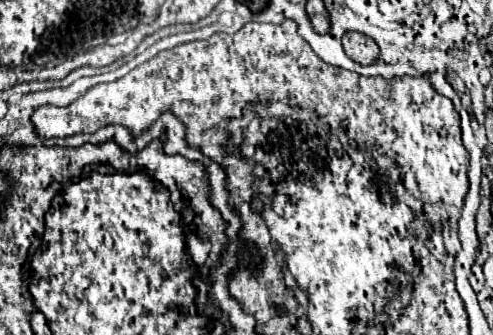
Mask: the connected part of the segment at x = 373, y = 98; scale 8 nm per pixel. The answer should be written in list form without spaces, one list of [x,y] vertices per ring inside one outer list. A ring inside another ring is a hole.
[[[286,21],[286,23],[280,23],[280,25],[248,23],[248,25],[244,25],[244,27],[242,27],[238,33],[234,33],[234,35],[214,33],[214,35],[208,37],[208,39],[190,41],[190,43],[182,43],[182,45],[188,45],[188,51],[178,51],[178,53],[172,53],[172,55],[160,51],[154,59],[138,65],[138,67],[132,69],[128,75],[124,75],[124,77],[120,77],[120,79],[116,79],[116,81],[112,81],[112,83],[98,83],[98,85],[94,85],[90,91],[86,91],[82,97],[78,97],[78,99],[76,99],[74,103],[70,103],[68,107],[52,107],[52,105],[46,105],[46,107],[36,109],[34,115],[32,115],[32,121],[34,121],[34,125],[36,125],[38,135],[40,135],[40,137],[68,137],[68,135],[76,135],[76,133],[94,133],[96,129],[100,129],[100,127],[104,127],[104,125],[110,125],[110,123],[126,125],[126,127],[132,131],[132,135],[140,135],[144,129],[148,129],[148,127],[160,117],[162,111],[168,111],[168,109],[170,109],[170,111],[174,111],[174,115],[176,115],[182,123],[186,123],[186,127],[188,127],[188,143],[194,145],[194,147],[198,147],[204,155],[208,155],[210,159],[214,159],[214,161],[218,161],[220,165],[226,167],[226,171],[228,171],[228,189],[230,189],[230,191],[250,191],[250,177],[246,179],[246,171],[244,171],[244,169],[238,169],[238,163],[242,161],[242,157],[240,157],[238,149],[236,149],[234,145],[230,145],[228,121],[242,117],[244,111],[246,111],[246,105],[248,105],[250,101],[258,101],[258,103],[264,103],[264,101],[280,101],[280,103],[286,103],[286,105],[290,105],[290,107],[312,109],[326,127],[342,127],[342,129],[346,129],[346,135],[348,135],[352,141],[356,141],[358,147],[364,147],[364,149],[368,149],[368,151],[378,149],[380,155],[388,155],[388,157],[400,167],[404,187],[406,187],[416,199],[420,199],[420,201],[424,203],[424,213],[426,213],[430,219],[434,217],[434,229],[432,229],[434,233],[426,239],[426,249],[430,251],[430,255],[456,255],[456,253],[458,253],[460,241],[458,241],[458,235],[456,235],[456,223],[458,223],[458,217],[460,217],[460,211],[462,211],[462,205],[464,205],[464,197],[466,197],[466,191],[468,191],[468,175],[466,175],[466,173],[468,173],[468,151],[466,151],[466,147],[462,145],[460,117],[458,117],[452,101],[446,99],[446,97],[442,97],[442,95],[432,87],[432,83],[430,83],[430,79],[428,79],[426,75],[422,75],[422,77],[408,77],[408,75],[404,75],[404,77],[394,77],[394,79],[388,81],[388,79],[384,79],[384,77],[362,77],[362,75],[352,73],[352,71],[344,71],[344,69],[338,69],[338,67],[330,67],[330,65],[326,65],[326,63],[312,51],[312,47],[296,33],[296,23],[294,23],[294,21]]]

